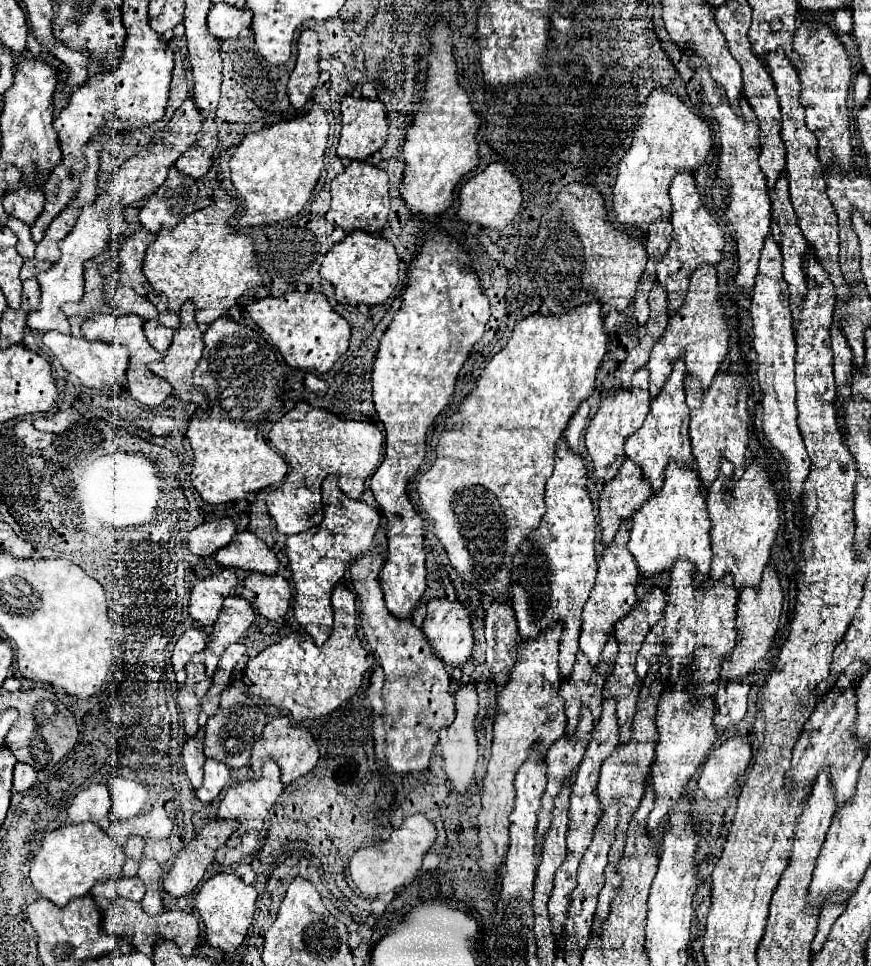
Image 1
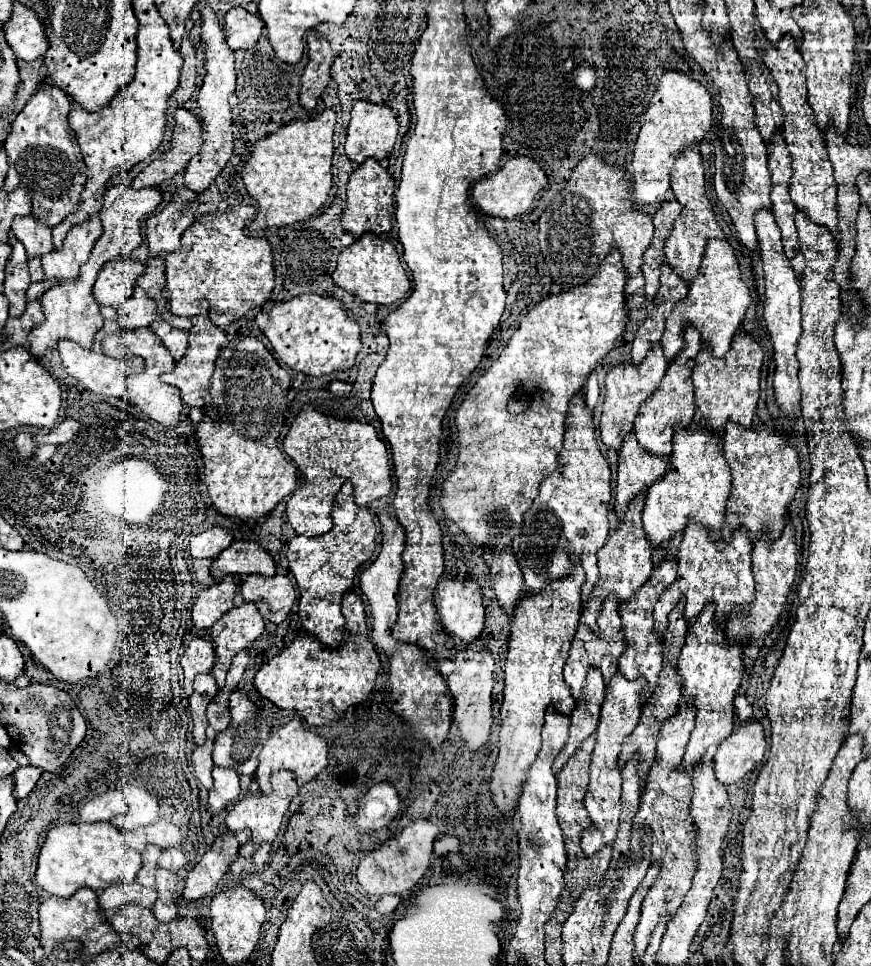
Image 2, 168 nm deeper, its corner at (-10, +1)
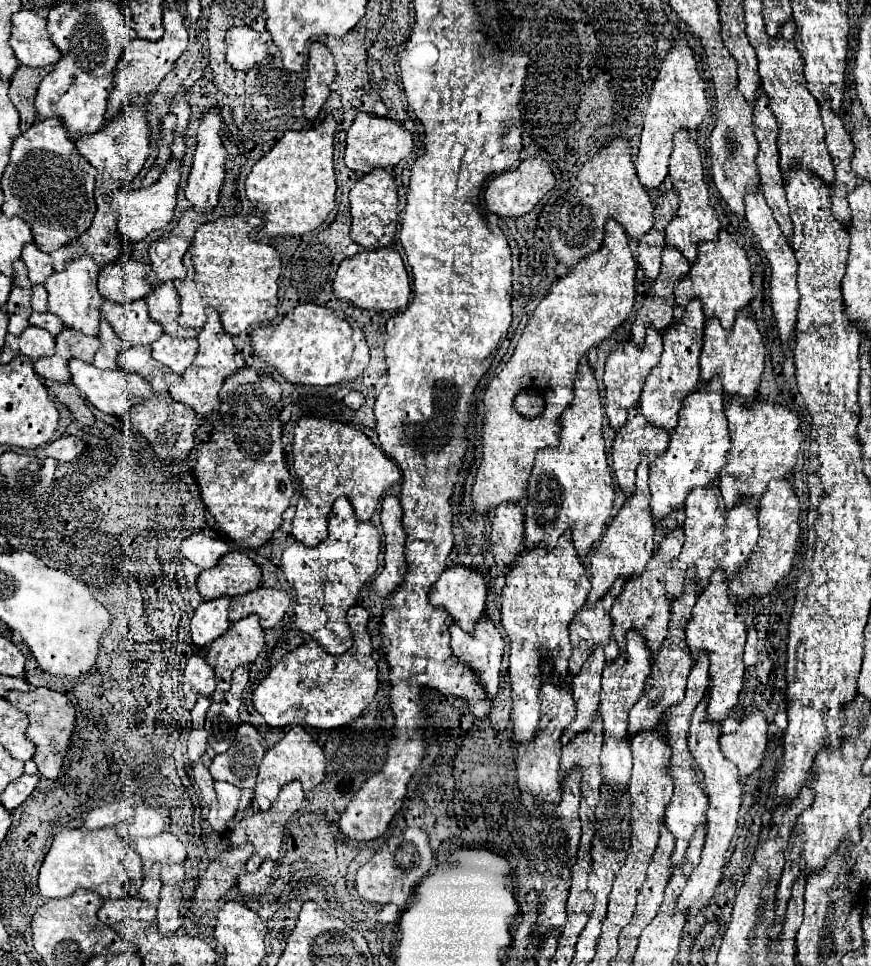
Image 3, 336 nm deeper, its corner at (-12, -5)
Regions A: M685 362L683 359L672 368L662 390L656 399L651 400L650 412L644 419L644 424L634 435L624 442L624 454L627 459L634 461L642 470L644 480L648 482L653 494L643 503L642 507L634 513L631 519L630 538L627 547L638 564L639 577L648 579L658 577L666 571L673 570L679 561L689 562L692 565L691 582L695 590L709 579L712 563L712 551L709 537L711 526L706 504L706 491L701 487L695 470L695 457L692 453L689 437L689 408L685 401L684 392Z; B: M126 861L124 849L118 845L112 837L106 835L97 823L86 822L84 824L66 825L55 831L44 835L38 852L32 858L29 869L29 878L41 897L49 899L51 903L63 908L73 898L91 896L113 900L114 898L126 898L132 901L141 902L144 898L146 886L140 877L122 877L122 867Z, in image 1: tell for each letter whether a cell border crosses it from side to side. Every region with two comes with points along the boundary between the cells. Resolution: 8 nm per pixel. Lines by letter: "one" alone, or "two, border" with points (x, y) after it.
A: two, border (693, 467), (672, 462), (665, 469), (662, 484), (653, 494)
B: two, border (121, 877), (109, 878), (98, 882), (90, 890), (90, 893)

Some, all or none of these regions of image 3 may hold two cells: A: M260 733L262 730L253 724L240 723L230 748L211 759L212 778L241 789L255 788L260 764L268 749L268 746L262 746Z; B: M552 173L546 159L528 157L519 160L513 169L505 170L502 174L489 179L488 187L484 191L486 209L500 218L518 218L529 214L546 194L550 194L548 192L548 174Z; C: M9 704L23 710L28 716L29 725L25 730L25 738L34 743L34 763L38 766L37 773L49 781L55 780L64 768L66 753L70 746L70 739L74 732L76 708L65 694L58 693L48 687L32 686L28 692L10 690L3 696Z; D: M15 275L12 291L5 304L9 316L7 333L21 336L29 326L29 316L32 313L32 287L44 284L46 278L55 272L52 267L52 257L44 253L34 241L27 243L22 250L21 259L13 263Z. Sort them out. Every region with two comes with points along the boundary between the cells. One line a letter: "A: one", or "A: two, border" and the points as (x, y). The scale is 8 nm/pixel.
A: one
B: one
C: one
D: two, border (21, 258), (26, 266), (28, 278), (33, 284)

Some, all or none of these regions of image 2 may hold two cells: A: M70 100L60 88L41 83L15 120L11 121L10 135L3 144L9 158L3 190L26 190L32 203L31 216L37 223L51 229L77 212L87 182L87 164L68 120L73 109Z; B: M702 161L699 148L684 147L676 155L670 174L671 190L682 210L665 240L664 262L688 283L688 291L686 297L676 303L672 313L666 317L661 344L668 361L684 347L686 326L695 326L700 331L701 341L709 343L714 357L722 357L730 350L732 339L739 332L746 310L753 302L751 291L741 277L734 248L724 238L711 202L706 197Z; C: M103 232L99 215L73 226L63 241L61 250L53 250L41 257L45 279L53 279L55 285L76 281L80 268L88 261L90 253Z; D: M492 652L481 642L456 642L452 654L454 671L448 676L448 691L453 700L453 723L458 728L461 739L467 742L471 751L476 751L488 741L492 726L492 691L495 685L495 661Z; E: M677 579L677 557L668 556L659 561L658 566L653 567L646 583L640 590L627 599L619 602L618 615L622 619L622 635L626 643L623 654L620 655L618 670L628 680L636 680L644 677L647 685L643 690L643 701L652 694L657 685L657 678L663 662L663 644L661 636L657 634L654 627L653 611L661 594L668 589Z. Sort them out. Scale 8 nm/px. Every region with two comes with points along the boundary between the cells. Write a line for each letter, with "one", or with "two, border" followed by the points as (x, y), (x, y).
A: one
B: two, border (724, 239), (713, 237), (704, 246), (697, 273), (688, 283)
C: one
D: one
E: one

